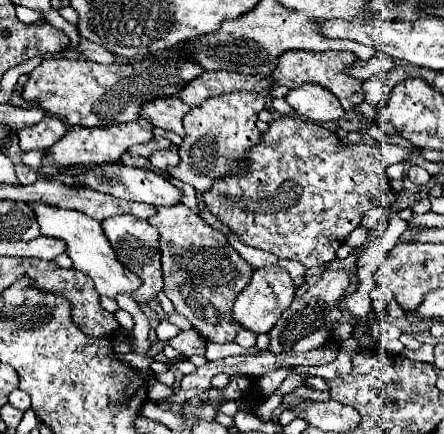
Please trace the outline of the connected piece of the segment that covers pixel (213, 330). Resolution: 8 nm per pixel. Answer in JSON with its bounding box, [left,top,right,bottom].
[147,204,251,342]

